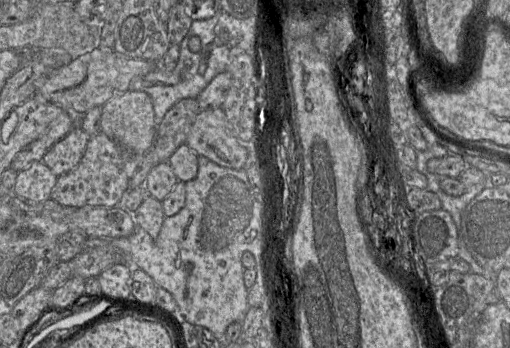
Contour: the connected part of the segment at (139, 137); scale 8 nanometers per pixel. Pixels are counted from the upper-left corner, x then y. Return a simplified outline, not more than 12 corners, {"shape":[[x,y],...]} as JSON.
{"shape":[[127,90],[102,106],[101,132],[146,153],[155,142],[153,102]]}

